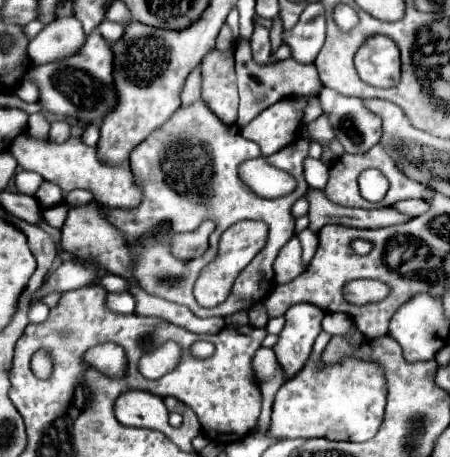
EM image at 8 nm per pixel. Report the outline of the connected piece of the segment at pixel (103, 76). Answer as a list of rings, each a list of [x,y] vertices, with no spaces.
[[[94,30],[86,38],[86,44],[78,54],[52,64],[32,66],[28,70],[26,78],[36,80],[40,86],[40,100],[36,102],[34,110],[38,112],[40,108],[44,108],[58,116],[62,114],[62,116],[78,118],[86,124],[90,122],[100,124],[102,116],[106,116],[106,112],[112,112],[118,102],[112,72],[114,72],[114,52],[110,48],[110,42],[104,40],[98,30]]]

